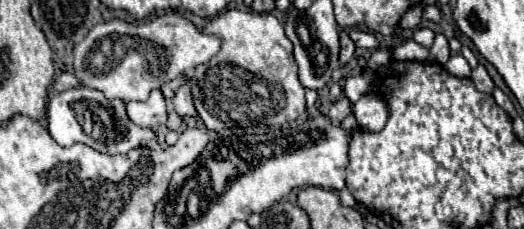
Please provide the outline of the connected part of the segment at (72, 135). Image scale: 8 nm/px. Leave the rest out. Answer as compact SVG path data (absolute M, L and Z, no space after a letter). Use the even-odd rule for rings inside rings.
M76 88L76 90L60 92L48 100L46 116L48 116L46 130L60 146L72 146L74 142L82 142L98 152L126 154L132 148L140 148L142 140L154 138L154 130L138 128L128 120L124 102L108 100L98 90ZM84 122L90 124L90 128L84 128Z

